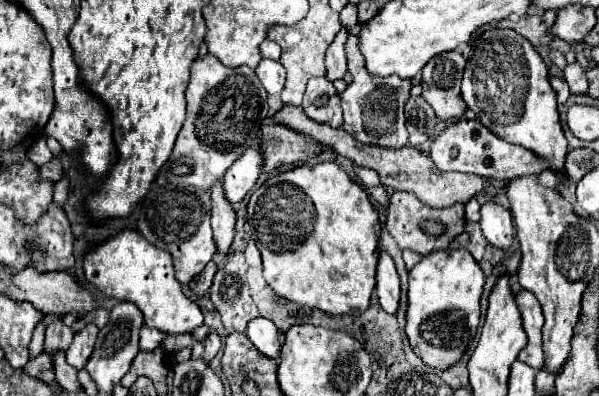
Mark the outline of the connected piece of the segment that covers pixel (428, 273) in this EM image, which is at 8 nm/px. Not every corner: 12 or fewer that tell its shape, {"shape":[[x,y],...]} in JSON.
{"shape":[[465,250],[409,272],[407,338],[439,370],[479,326],[485,274]]}

